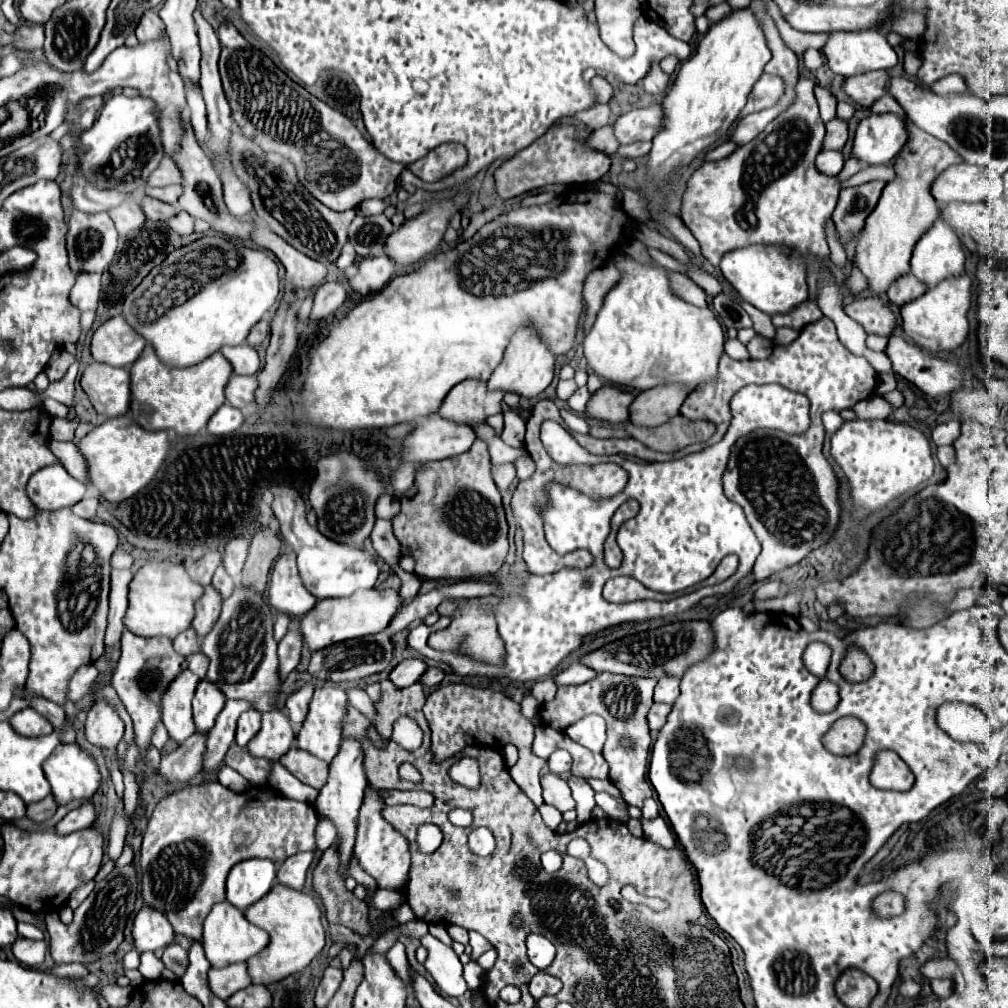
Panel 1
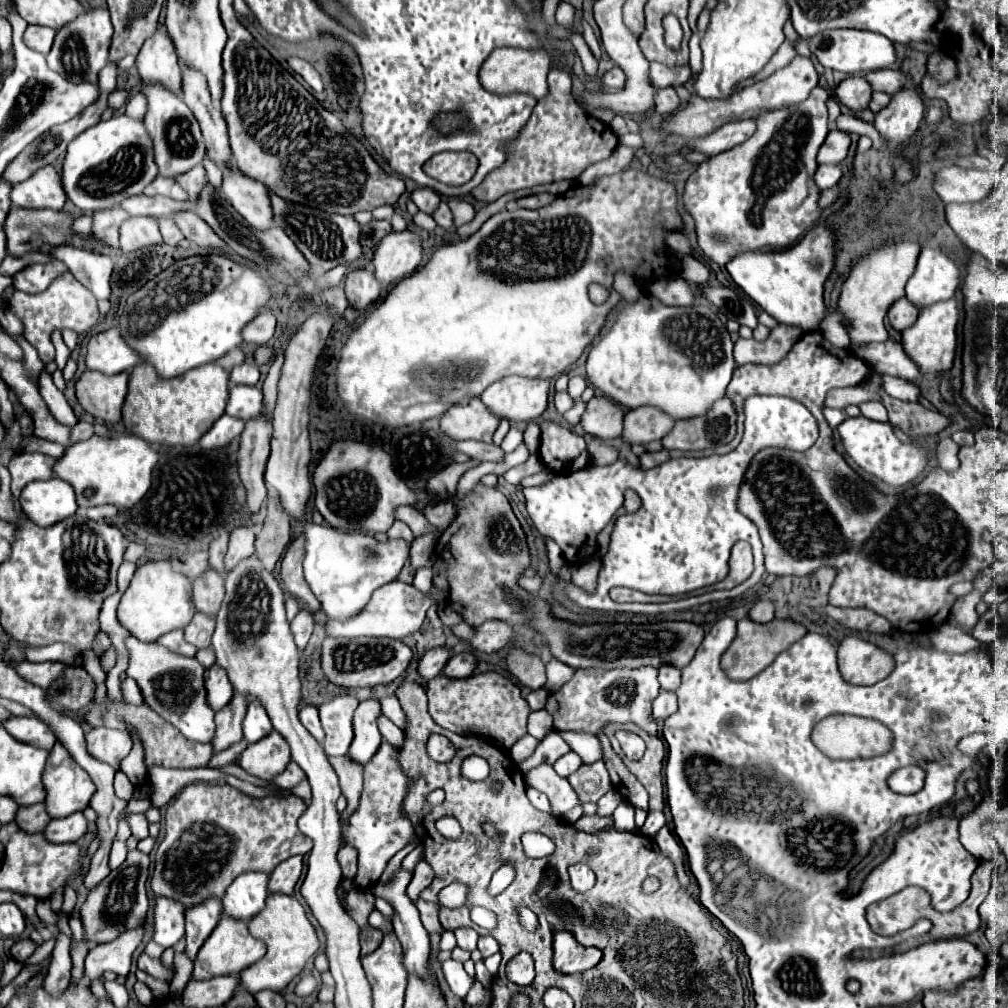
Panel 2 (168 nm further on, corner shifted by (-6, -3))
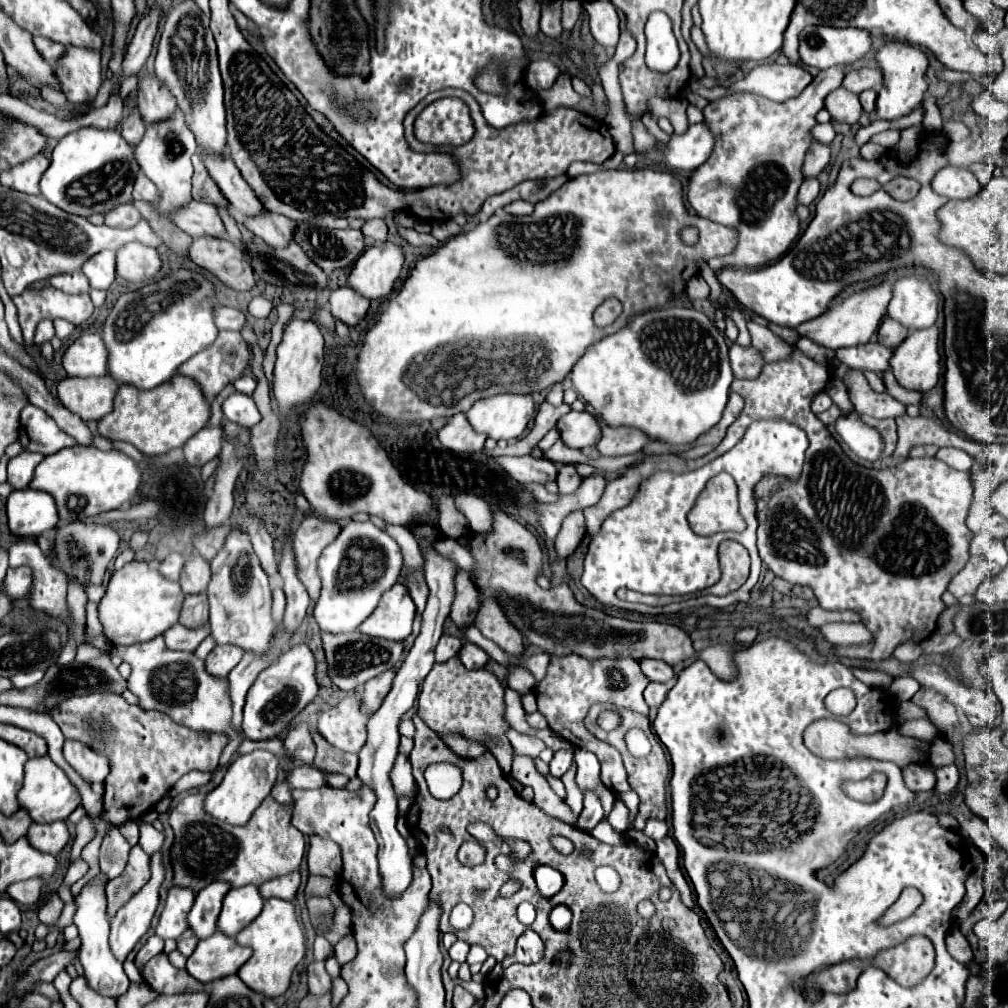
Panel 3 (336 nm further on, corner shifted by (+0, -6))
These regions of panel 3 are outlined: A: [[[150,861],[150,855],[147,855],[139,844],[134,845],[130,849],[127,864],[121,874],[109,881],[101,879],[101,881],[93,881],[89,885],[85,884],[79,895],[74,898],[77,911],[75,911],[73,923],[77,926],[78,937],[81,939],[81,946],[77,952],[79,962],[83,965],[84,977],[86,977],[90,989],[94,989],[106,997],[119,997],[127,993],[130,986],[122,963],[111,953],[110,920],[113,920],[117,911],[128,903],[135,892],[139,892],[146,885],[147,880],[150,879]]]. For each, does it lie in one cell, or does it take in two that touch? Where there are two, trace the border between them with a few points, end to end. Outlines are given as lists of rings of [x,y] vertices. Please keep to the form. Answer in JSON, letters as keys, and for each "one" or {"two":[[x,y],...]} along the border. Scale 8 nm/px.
{"A":{"two":[[107,881],[105,884],[105,913],[109,920]]}}

